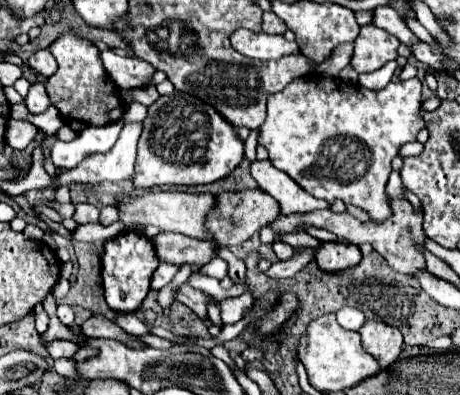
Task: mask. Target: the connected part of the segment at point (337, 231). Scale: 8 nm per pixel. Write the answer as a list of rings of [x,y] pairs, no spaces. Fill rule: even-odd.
[[[388,195],[393,214],[383,220],[383,222],[375,222],[375,220],[367,220],[361,222],[355,216],[351,216],[349,212],[341,212],[335,214],[331,210],[315,210],[309,214],[291,214],[291,216],[277,216],[271,226],[277,234],[281,232],[295,232],[295,230],[305,230],[305,226],[317,226],[317,228],[325,228],[329,232],[333,232],[339,240],[347,240],[353,244],[361,244],[361,242],[369,242],[385,260],[387,264],[401,272],[401,274],[411,274],[415,276],[419,270],[425,270],[425,256],[419,250],[419,246],[425,246],[427,234],[423,232],[423,214],[417,212],[405,198],[391,197]]]

